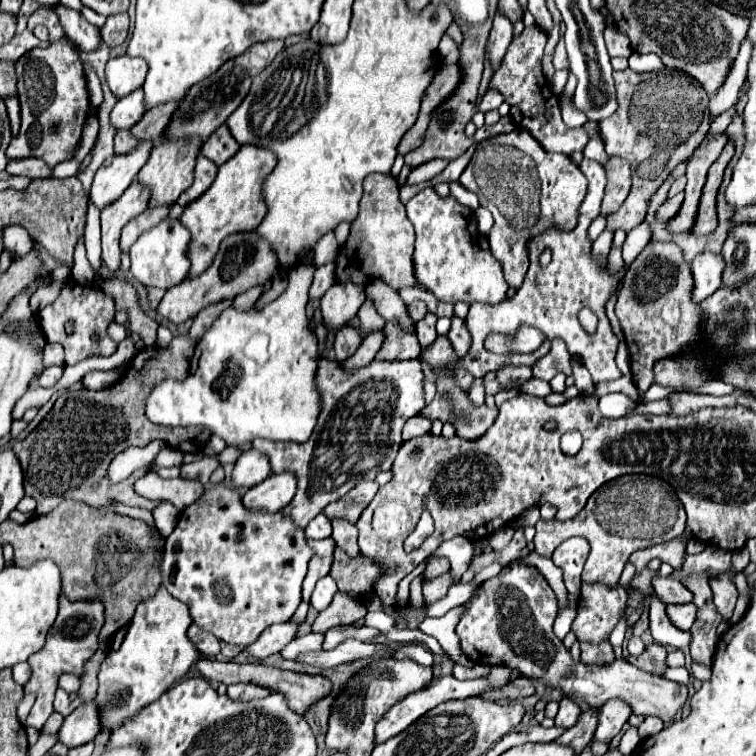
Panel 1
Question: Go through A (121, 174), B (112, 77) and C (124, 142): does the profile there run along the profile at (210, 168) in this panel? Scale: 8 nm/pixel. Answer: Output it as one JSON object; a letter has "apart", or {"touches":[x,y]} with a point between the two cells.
{"A":"apart","B":"apart","C":"apart"}

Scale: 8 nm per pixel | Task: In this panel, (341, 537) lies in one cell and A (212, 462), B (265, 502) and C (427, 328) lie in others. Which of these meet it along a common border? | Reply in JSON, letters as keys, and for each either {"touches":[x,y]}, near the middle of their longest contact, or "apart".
{"A":"apart","B":"apart","C":"apart"}

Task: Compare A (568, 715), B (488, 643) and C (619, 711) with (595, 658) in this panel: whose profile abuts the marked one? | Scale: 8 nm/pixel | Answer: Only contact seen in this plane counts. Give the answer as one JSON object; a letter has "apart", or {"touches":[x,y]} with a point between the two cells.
{"A":"apart","B":{"touches":[597,664]},"C":"apart"}

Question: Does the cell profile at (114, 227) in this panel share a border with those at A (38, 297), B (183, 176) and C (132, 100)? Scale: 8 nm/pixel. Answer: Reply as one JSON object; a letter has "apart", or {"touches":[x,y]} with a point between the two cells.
{"A":"apart","B":{"touches":[148,190]},"C":"apart"}

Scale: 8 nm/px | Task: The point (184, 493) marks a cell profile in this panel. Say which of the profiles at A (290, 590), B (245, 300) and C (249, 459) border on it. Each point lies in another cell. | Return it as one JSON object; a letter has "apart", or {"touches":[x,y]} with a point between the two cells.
{"A":{"touches":[194,501]},"B":"apart","C":"apart"}

